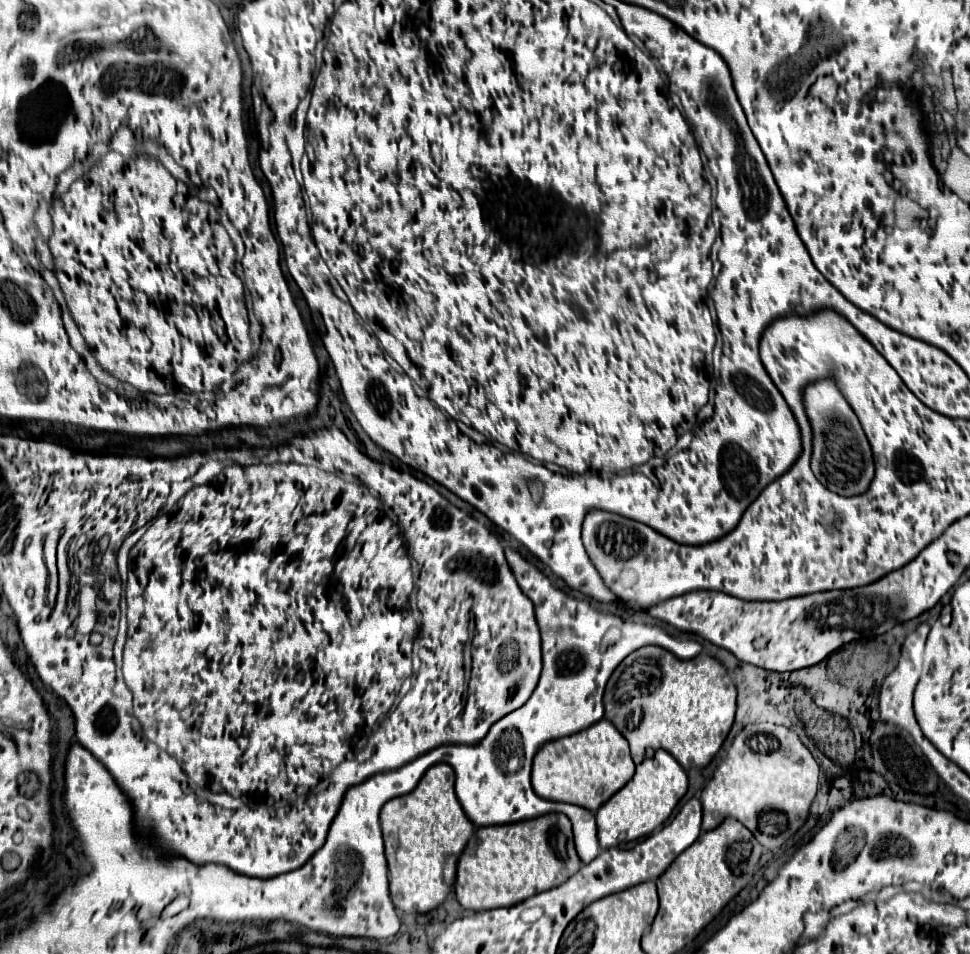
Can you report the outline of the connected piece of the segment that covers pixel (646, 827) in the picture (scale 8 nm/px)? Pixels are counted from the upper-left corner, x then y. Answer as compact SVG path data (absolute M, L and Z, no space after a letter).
M657 750L655 756L643 760L637 766L635 776L617 794L613 794L609 802L605 802L597 810L595 816L601 848L617 846L619 842L637 840L655 832L671 816L671 812L675 810L677 802L683 798L685 792L687 792L685 770L681 768L681 764L677 764L677 760L673 760L673 756L669 756L669 752Z

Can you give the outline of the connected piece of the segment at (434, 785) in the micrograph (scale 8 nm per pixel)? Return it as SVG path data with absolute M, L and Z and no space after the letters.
M449 764L431 766L417 788L381 808L381 830L389 864L393 904L407 914L427 914L443 904L457 874L459 852L475 832L455 796L455 772Z

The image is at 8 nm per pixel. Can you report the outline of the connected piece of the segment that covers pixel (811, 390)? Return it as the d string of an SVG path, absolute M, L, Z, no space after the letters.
M821 380L817 384L809 384L803 392L805 410L813 426L813 456L811 470L817 480L839 496L855 496L869 488L873 480L873 456L869 442L861 430L861 424L845 398L839 394L831 380Z

